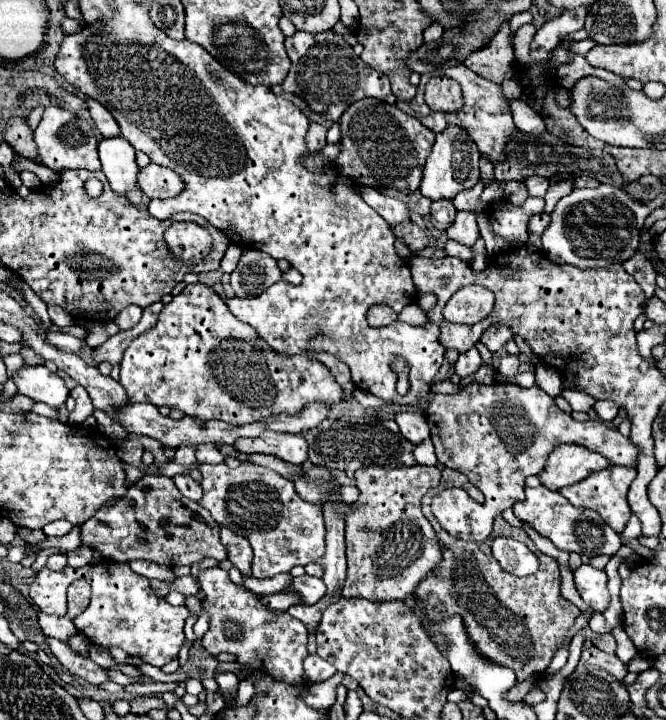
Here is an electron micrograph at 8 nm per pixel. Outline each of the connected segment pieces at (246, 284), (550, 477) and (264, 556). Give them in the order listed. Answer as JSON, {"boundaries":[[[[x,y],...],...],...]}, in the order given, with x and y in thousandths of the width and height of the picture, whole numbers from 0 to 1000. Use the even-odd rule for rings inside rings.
{"boundaries":[[[[380,344],[365,350],[356,375],[347,381],[347,397],[359,414],[380,414],[398,406],[419,386],[422,375],[416,361]]],[[[845,617],[824,631],[821,644],[809,658],[809,667],[818,678],[836,683],[845,675],[857,675],[881,664],[887,656],[911,647],[914,642],[902,631],[884,628],[881,622],[872,622],[866,617]]],[[[302,644],[299,653],[305,658],[305,694],[299,700],[311,706],[332,731],[374,750],[383,767],[383,803],[410,803],[422,794],[434,797],[440,786],[461,786],[488,769],[482,706],[452,694],[440,669],[386,644],[359,644],[356,650],[344,650],[341,644]]]]}

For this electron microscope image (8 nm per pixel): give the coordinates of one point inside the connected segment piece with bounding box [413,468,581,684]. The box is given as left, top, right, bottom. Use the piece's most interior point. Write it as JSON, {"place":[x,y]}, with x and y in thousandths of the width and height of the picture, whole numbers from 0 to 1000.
{"place":[776,864]}

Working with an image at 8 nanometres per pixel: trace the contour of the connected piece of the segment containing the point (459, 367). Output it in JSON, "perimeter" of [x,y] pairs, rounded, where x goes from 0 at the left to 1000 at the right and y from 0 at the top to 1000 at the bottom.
{"perimeter":[[[707,483],[704,489],[692,492],[689,500],[683,503],[683,519],[689,519],[692,525],[698,522],[707,522],[710,517],[716,517],[722,508],[722,494],[719,494],[719,486],[716,483]]]}

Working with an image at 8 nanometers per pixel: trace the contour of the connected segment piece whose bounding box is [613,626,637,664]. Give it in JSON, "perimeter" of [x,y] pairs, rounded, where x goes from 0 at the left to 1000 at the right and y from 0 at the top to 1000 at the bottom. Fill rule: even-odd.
{"perimeter":[[[926,869],[923,875],[920,875],[920,883],[923,883],[923,889],[926,889],[926,911],[941,922],[953,908],[956,908],[956,903],[953,903],[953,897],[950,897],[950,892],[944,889],[944,883],[938,881],[938,875],[932,872],[932,869]]]}

